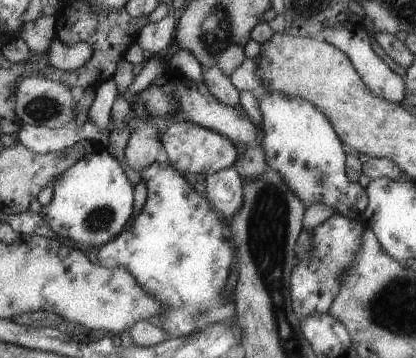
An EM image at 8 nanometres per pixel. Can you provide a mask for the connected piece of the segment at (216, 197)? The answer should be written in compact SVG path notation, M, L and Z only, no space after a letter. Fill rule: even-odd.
M231 166L212 175L207 175L205 182L207 187L203 195L213 207L221 211L227 219L230 219L244 205L243 183L236 168Z

